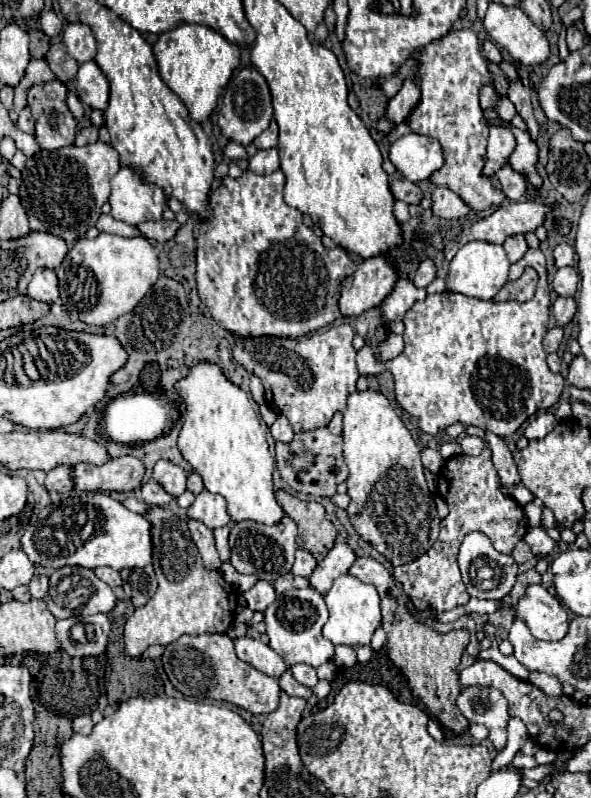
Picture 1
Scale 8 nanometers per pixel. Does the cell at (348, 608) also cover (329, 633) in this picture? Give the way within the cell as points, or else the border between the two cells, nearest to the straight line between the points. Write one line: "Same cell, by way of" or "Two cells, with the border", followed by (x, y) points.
Same cell, by way of (342, 621)

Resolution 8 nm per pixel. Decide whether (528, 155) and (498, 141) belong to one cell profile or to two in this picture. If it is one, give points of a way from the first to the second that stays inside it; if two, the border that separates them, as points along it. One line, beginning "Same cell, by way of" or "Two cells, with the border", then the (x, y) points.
Two cells, with the border (498, 123), (499, 126), (508, 128), (516, 140), (514, 151), (508, 157), (508, 164)

